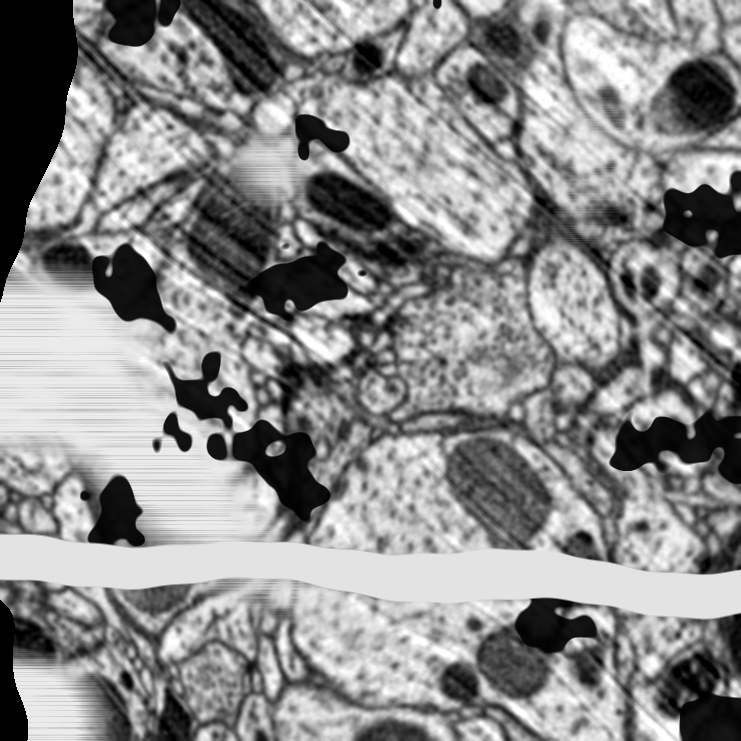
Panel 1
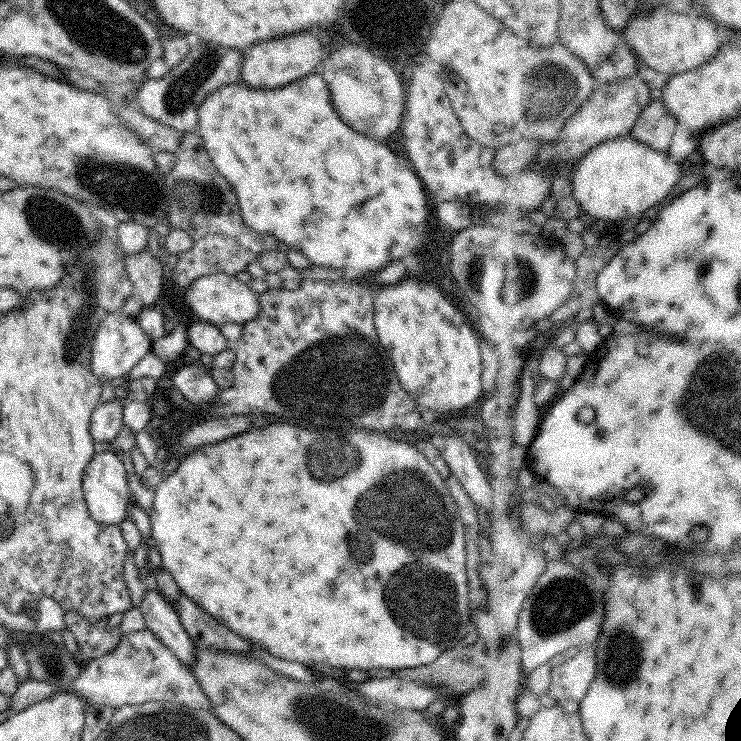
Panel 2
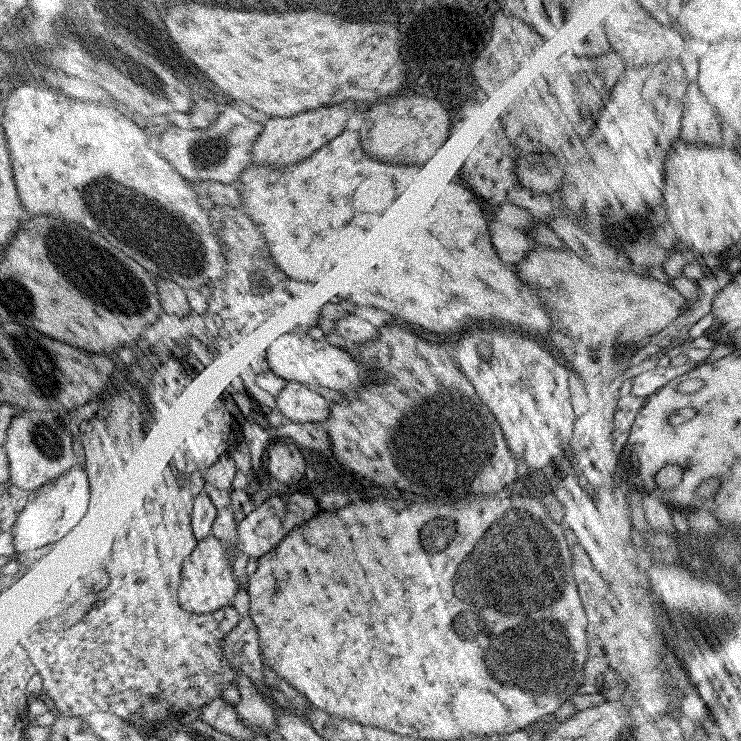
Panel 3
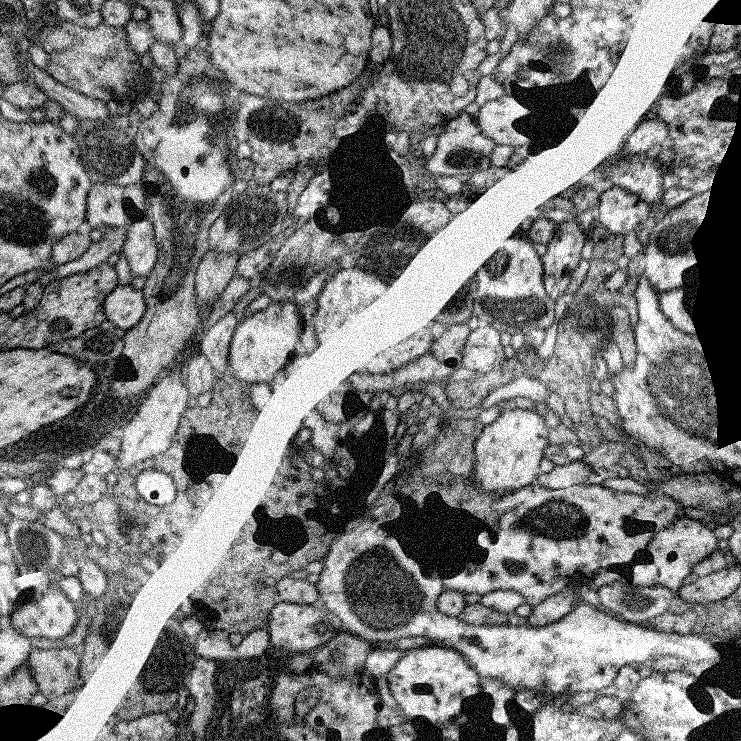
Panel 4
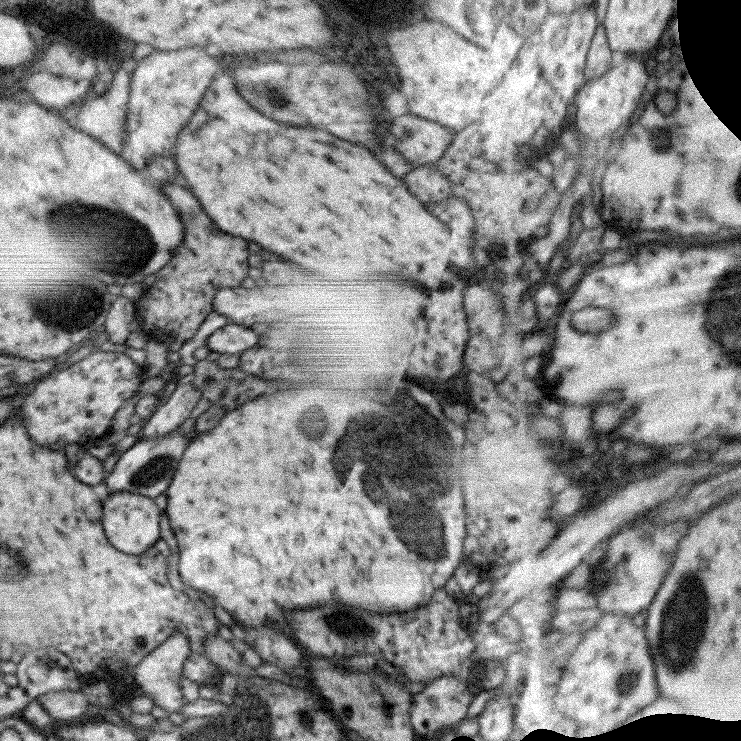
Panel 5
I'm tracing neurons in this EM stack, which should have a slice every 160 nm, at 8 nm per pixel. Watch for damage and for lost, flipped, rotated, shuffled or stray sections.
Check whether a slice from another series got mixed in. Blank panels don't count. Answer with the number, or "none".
4

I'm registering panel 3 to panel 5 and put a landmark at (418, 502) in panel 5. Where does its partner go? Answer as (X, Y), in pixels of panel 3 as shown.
(510, 628)

